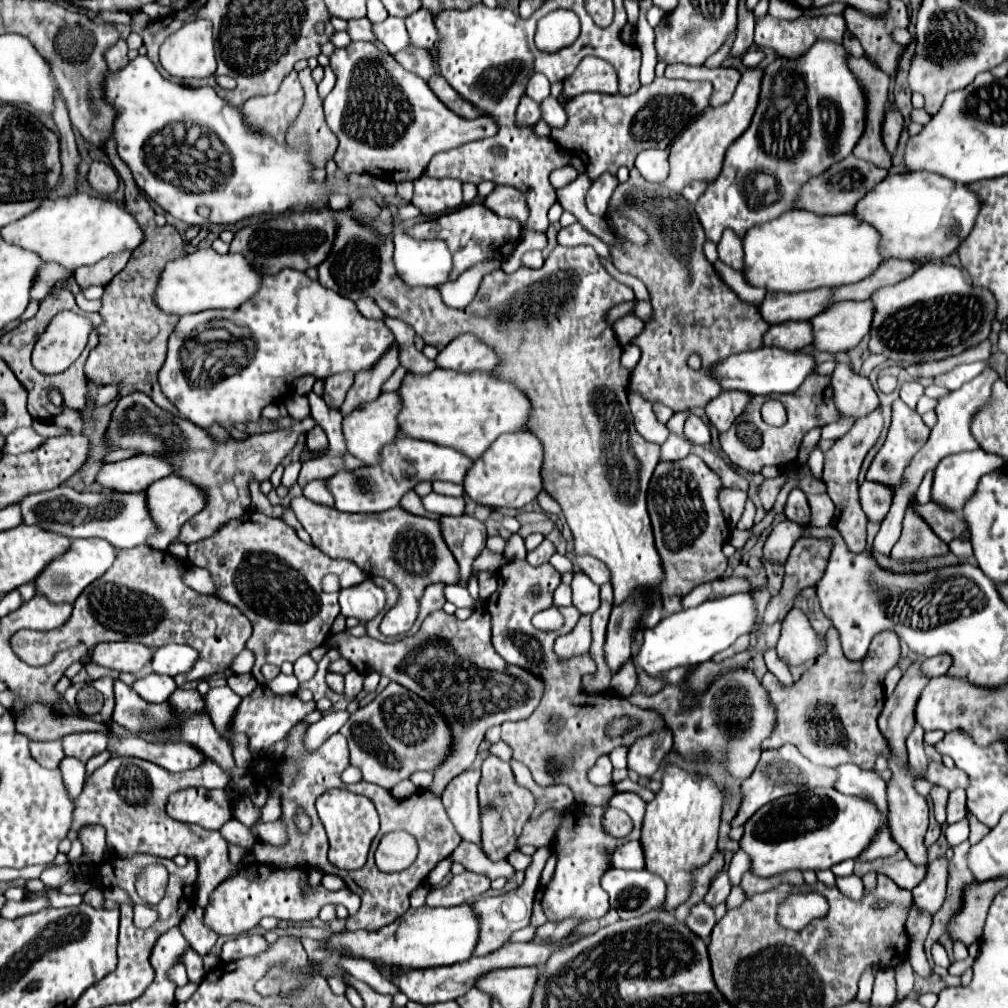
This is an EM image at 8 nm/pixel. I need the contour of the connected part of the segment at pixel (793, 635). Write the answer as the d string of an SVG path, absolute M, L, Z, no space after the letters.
M792 608L782 622L782 634L776 652L778 658L788 666L800 666L826 652L826 638L820 638L814 632L802 610Z

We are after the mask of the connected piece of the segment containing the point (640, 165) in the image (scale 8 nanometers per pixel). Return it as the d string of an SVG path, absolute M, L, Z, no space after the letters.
M644 150L636 158L636 168L648 182L662 182L668 176L668 152Z

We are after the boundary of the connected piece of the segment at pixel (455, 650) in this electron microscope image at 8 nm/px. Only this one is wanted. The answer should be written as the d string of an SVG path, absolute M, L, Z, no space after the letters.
M436 610L426 616L422 628L414 636L392 644L384 644L368 636L344 636L338 646L340 656L346 658L358 672L360 666L368 672L370 664L372 670L416 692L448 716L452 732L456 732L456 756L452 756L452 760L434 774L434 782L428 790L438 796L454 776L474 764L478 746L490 726L506 720L526 720L536 710L542 696L540 680L534 680L534 676L522 668L506 664L492 648L490 638L490 614L486 610L476 610L464 622L454 614Z

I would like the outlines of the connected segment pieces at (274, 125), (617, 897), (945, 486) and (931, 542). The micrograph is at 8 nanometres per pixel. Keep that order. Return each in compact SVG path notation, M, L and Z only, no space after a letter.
M292 70L284 78L280 90L268 96L254 96L244 102L242 112L248 116L248 122L276 140L284 142L286 128L298 116L304 102L304 92L298 82L298 72Z
M618 870L604 874L602 888L610 896L610 906L622 920L638 918L650 910L658 910L666 900L666 884L648 870Z
M980 448L948 456L934 470L932 496L946 508L956 508L956 512L960 512L964 500L972 496L978 480L1000 466L1004 466L1004 462L1000 462L998 456L986 454Z
M912 498L904 516L902 534L892 548L892 558L900 562L906 560L916 562L946 554L948 554L948 544L944 544L928 526L928 522L916 512L916 498Z

